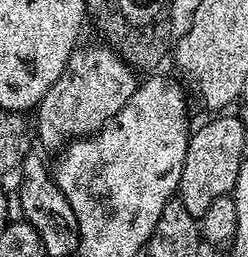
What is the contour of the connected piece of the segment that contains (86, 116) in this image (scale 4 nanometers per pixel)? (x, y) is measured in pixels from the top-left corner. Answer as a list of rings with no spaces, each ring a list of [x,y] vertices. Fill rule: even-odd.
[[[103,43],[95,44],[81,44],[73,51],[62,71],[62,75],[58,75],[54,87],[50,87],[50,91],[46,91],[46,95],[34,110],[35,136],[38,138],[39,144],[41,141],[48,149],[60,151],[69,141],[75,141],[78,137],[90,137],[96,134],[111,117],[118,115],[118,111],[122,111],[122,107],[126,107],[126,103],[130,103],[134,91],[138,88],[138,80],[136,81],[136,77],[138,77],[137,70],[126,64],[108,45]]]

